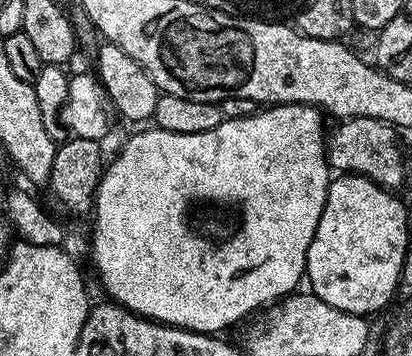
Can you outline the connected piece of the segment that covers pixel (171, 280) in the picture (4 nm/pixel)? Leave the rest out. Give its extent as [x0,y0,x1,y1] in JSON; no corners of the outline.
[92,105,330,335]

